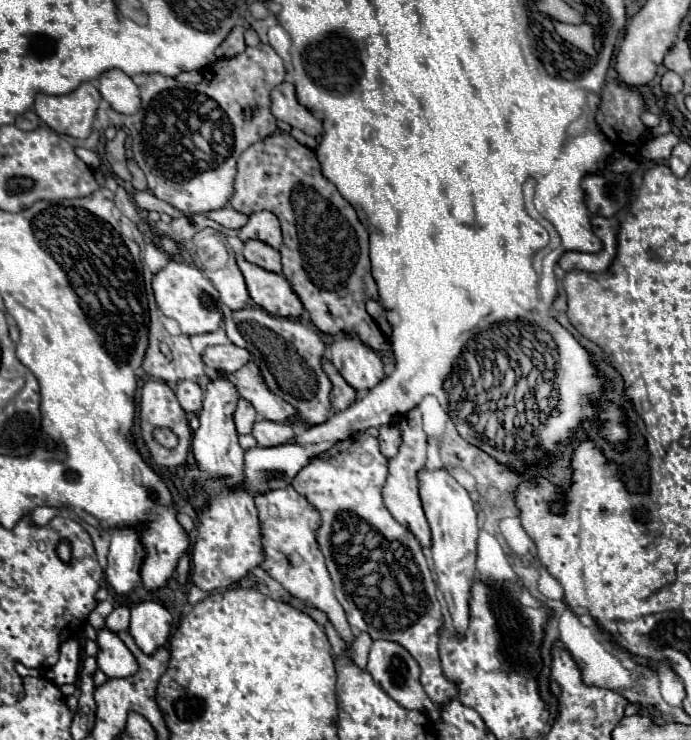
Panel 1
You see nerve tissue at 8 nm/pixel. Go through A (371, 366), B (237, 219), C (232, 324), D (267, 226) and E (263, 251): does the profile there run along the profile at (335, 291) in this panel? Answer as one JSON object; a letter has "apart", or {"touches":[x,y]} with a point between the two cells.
{"A":{"touches":[360,341]},"B":{"touches":[237,211]},"C":{"touches":[314,328]},"D":{"touches":[276,218]},"E":{"touches":[281,261]}}

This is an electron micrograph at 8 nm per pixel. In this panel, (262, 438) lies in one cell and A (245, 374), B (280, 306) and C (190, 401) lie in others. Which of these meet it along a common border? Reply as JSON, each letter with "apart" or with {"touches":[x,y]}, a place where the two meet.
{"A":{"touches":[274,421]},"B":"apart","C":"apart"}

